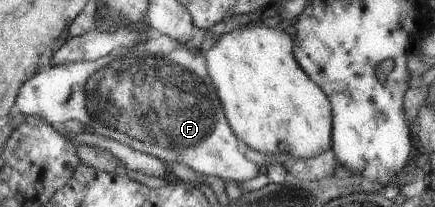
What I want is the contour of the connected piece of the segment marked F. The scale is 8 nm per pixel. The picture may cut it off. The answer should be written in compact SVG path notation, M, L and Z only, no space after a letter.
M154 40L154 44L138 43L136 47L113 48L108 54L93 61L74 61L71 63L50 65L43 70L38 70L36 74L33 74L22 84L22 88L18 90L18 96L16 96L16 109L24 116L33 115L34 117L44 119L57 131L62 131L63 124L66 121L76 120L81 122L84 126L90 126L94 133L127 144L135 151L140 151L141 153L159 158L166 163L169 161L181 162L200 175L212 175L220 177L224 181L234 180L234 182L239 184L244 180L254 178L260 171L256 164L248 161L244 157L242 153L243 147L240 141L234 136L230 125L225 119L221 102L215 92L214 83L211 82L210 75L207 74L206 59L204 59L203 53L204 52L199 50L195 51L195 48L170 48L170 44L166 44L166 52L158 52L158 40Z

